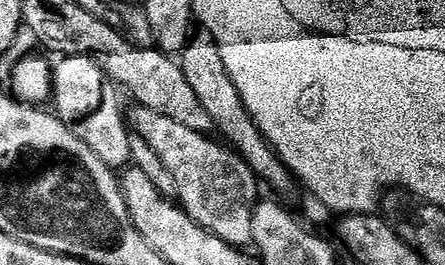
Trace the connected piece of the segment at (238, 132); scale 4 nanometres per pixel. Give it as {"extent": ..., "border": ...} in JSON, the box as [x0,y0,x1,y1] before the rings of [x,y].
{"extent":[180,30,289,181],"border":[[[205,30],[195,31],[180,53],[180,63],[184,78],[188,78],[192,91],[199,96],[204,110],[208,110],[208,118],[212,118],[217,135],[246,161],[259,181],[289,181],[289,170],[283,166],[282,160],[274,153],[273,146],[256,126],[252,114],[248,114],[240,98],[240,90],[236,90],[232,78],[228,78],[228,70],[224,70],[224,58],[220,58],[220,50],[216,46],[216,38],[212,38],[212,34]]]}

